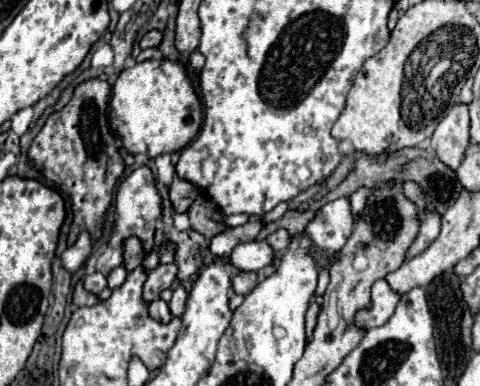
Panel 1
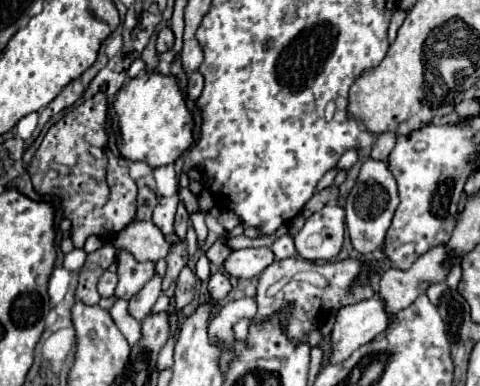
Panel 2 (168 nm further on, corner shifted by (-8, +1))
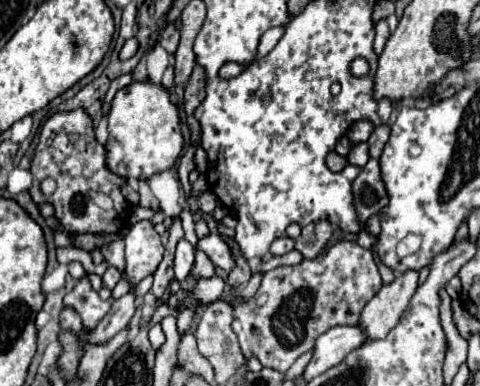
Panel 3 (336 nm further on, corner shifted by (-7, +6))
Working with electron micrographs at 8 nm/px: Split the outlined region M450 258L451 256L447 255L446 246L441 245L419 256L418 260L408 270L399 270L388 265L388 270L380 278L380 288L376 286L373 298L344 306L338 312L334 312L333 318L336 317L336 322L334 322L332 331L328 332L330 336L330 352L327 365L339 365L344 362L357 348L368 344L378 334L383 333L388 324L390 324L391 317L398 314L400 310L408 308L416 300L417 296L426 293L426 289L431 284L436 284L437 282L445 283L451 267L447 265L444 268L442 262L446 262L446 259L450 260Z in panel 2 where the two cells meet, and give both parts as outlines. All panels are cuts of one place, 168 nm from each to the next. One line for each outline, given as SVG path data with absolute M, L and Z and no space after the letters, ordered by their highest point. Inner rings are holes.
M441 245L419 256L418 260L416 260L408 270L399 270L398 268L388 265L388 270L386 270L386 272L382 274L382 278L380 278L380 288L376 286L376 292L378 296L380 296L380 301L384 302L386 314L390 317L394 317L400 310L408 308L408 306L416 300L417 296L426 293L426 289L428 289L431 284L436 284L437 282L445 283L446 276L451 267L447 265L444 268L442 262L446 262L446 259L450 260L450 258L451 256L447 255L446 246Z
M377 292L373 298L340 308L334 312L334 317L334 328L328 332L330 352L327 365L344 362L357 348L383 333L391 319Z

